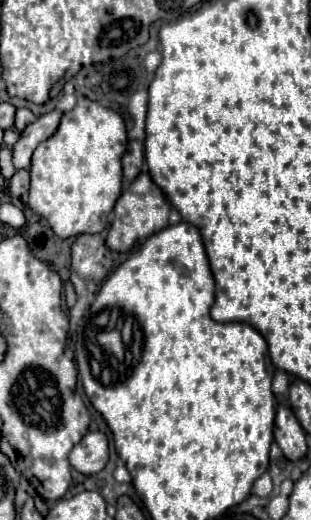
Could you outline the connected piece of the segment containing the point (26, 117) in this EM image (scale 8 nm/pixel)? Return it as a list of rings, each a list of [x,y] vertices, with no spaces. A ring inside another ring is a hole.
[[[18,108],[18,112],[16,112],[16,130],[18,132],[22,132],[28,124],[32,124],[36,120],[36,116],[28,110],[28,108]]]

